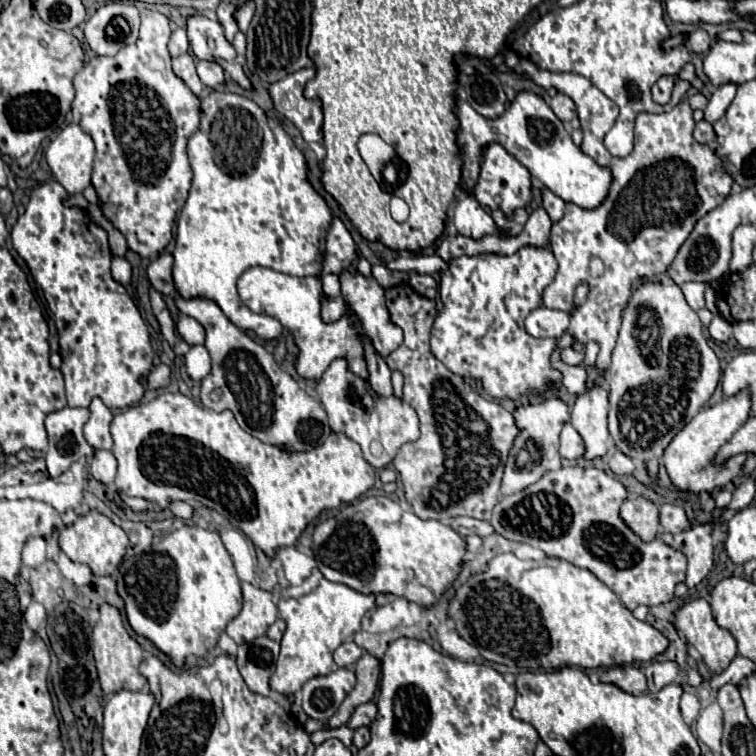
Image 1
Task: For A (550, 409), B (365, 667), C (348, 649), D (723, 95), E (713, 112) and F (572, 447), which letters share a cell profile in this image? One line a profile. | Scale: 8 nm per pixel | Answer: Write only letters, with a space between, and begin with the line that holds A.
A
B
C
D E
F

